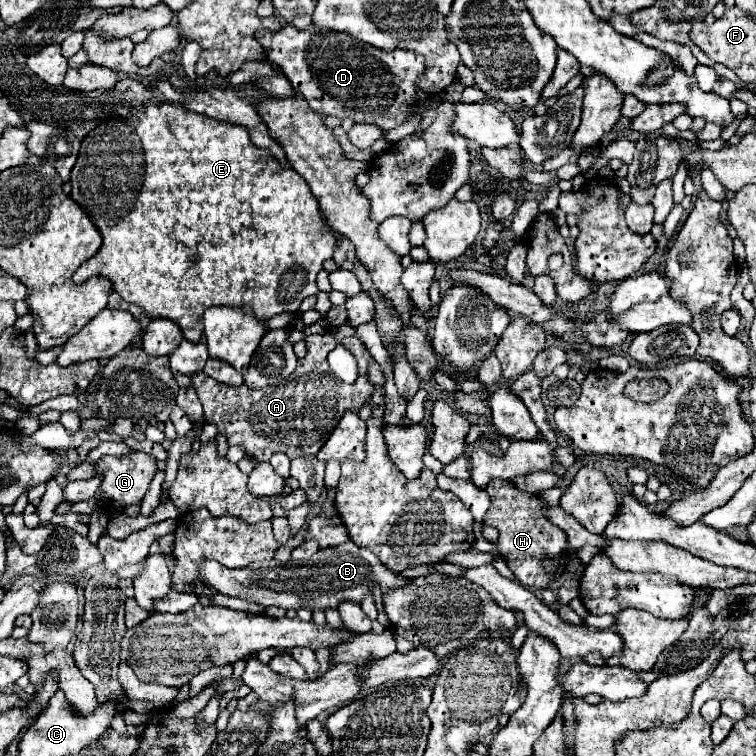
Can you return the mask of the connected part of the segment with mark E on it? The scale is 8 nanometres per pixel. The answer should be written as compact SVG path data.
M146 102L144 110L132 110L126 116L112 116L104 122L100 122L84 140L80 146L78 160L72 168L70 176L72 184L72 198L84 208L84 212L92 218L92 222L98 226L98 230L104 236L104 242L100 250L82 262L82 266L74 272L74 282L82 284L92 276L106 276L114 290L126 300L132 302L140 308L150 318L170 318L174 320L182 332L184 338L190 342L198 342L204 332L202 324L202 314L206 308L212 306L232 306L232 308L242 308L250 306L256 316L260 318L272 318L282 312L292 312L298 310L302 300L308 296L316 296L316 274L322 270L324 260L332 258L332 252L338 246L338 238L330 228L326 228L320 210L318 210L318 200L310 192L306 180L294 172L292 168L280 164L272 152L256 148L248 136L248 130L236 124L224 124L218 122L206 114L196 114L196 112L186 112L180 104L170 104L170 102Z

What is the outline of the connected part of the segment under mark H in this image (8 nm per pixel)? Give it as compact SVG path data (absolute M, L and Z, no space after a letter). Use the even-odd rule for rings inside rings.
M490 480L486 492L492 502L488 512L484 514L484 524L498 528L498 552L506 558L506 564L516 576L516 580L532 588L546 588L552 582L560 580L562 576L546 576L546 570L542 570L542 560L546 556L558 556L558 552L564 550L566 534L550 520L544 520L540 512L540 500L528 492L520 492L508 480Z

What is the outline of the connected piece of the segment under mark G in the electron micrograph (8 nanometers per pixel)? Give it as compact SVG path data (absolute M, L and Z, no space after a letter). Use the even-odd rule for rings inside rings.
M132 452L128 456L104 456L96 464L102 478L102 490L108 500L108 510L120 506L140 504L148 486L156 474L156 460L144 452Z

